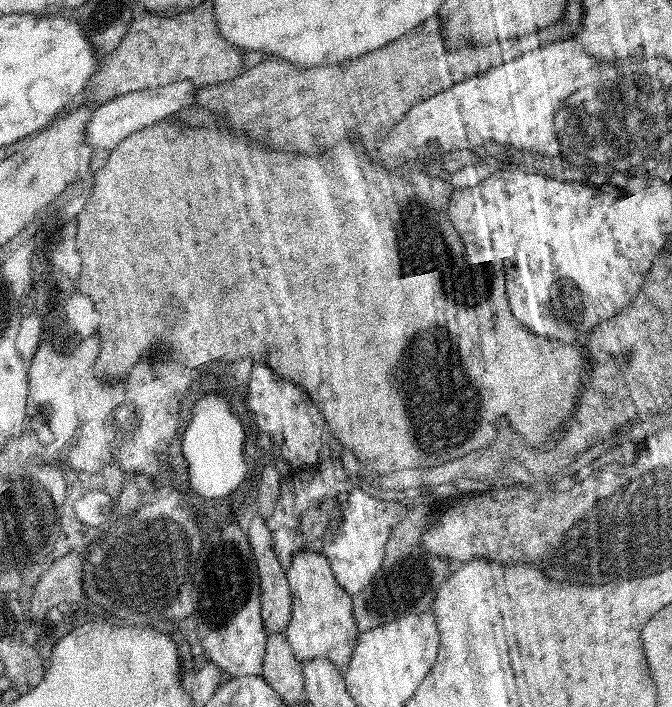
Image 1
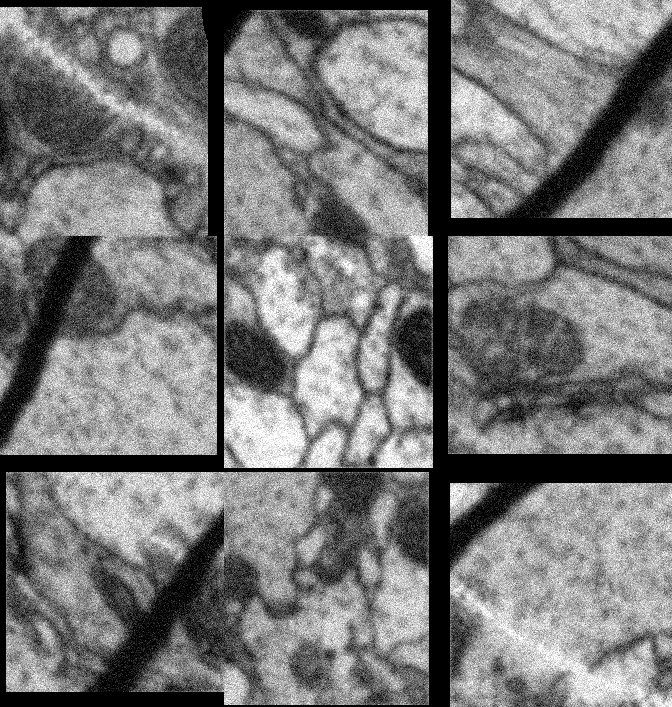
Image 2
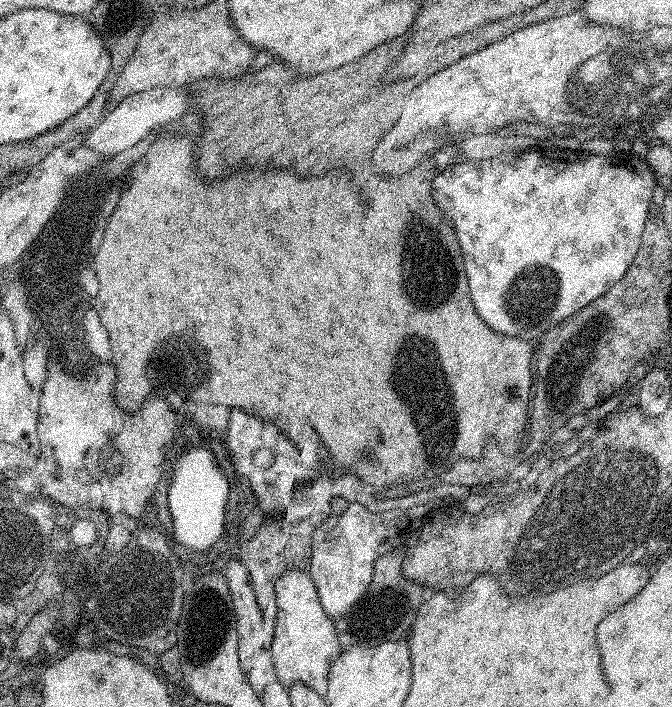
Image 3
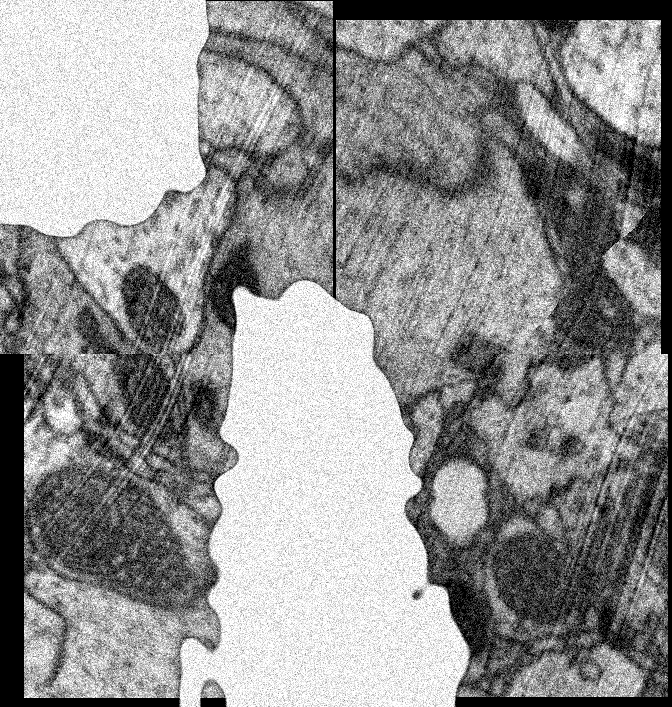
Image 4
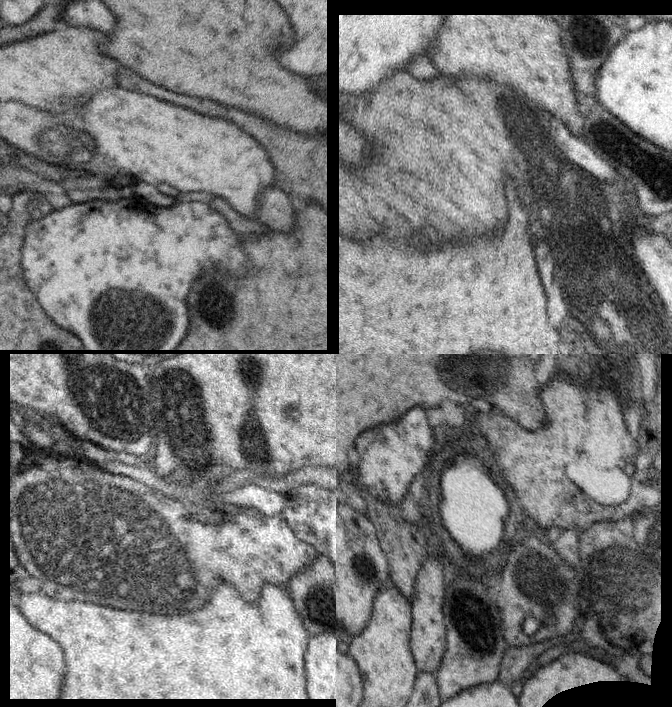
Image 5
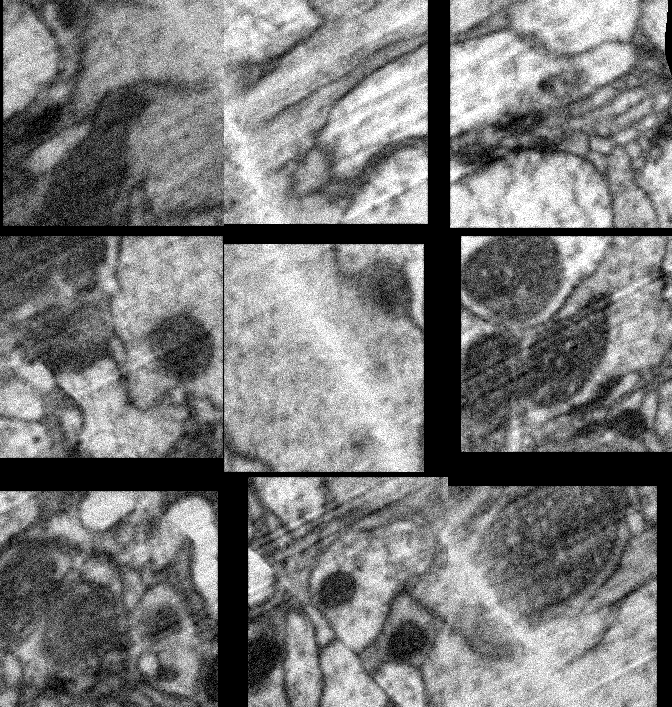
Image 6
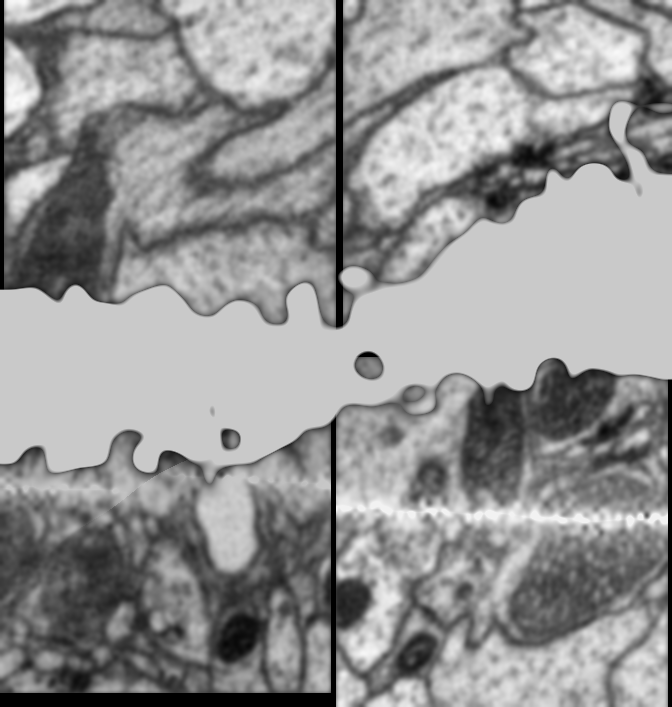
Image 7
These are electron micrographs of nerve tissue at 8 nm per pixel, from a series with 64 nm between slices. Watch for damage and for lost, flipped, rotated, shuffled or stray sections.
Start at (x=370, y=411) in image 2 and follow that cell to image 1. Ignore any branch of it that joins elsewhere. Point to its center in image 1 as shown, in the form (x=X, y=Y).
(x=280, y=668)

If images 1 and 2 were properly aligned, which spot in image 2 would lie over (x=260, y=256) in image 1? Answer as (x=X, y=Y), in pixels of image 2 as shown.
(x=599, y=494)

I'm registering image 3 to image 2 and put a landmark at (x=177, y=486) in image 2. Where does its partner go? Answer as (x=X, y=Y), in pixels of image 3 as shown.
(x=525, y=226)

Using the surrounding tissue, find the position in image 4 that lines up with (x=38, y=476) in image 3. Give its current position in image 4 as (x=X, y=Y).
(x=616, y=437)

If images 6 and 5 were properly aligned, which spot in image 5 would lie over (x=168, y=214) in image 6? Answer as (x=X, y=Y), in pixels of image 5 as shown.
(x=491, y=252)

